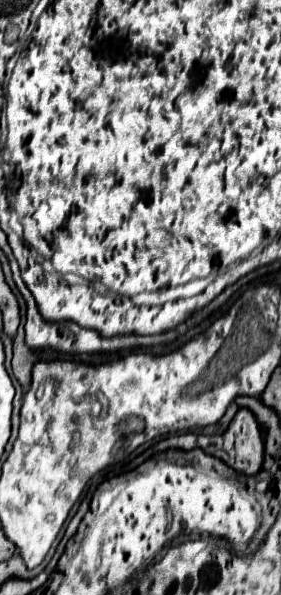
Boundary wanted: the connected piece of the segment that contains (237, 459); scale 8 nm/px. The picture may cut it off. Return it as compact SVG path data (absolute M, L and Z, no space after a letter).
M246 407L238 409L222 435L196 439L196 445L244 475L256 475L262 467L264 443L260 439L258 421Z

